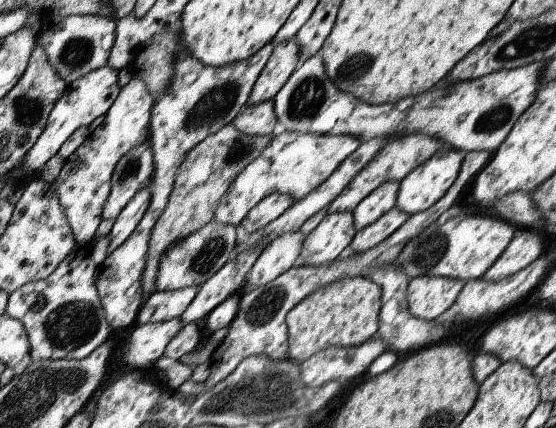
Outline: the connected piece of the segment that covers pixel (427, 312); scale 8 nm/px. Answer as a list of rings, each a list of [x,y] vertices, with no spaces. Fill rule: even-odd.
[[[418,276],[409,281],[407,307],[414,317],[433,320],[459,296],[465,281],[442,276]]]

